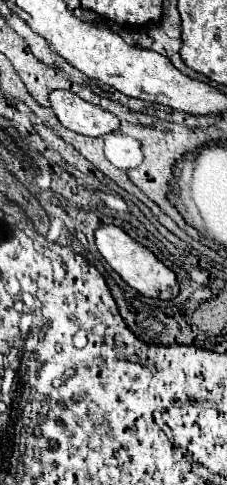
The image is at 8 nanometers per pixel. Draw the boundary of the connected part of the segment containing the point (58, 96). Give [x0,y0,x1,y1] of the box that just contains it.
[50,91,120,137]

